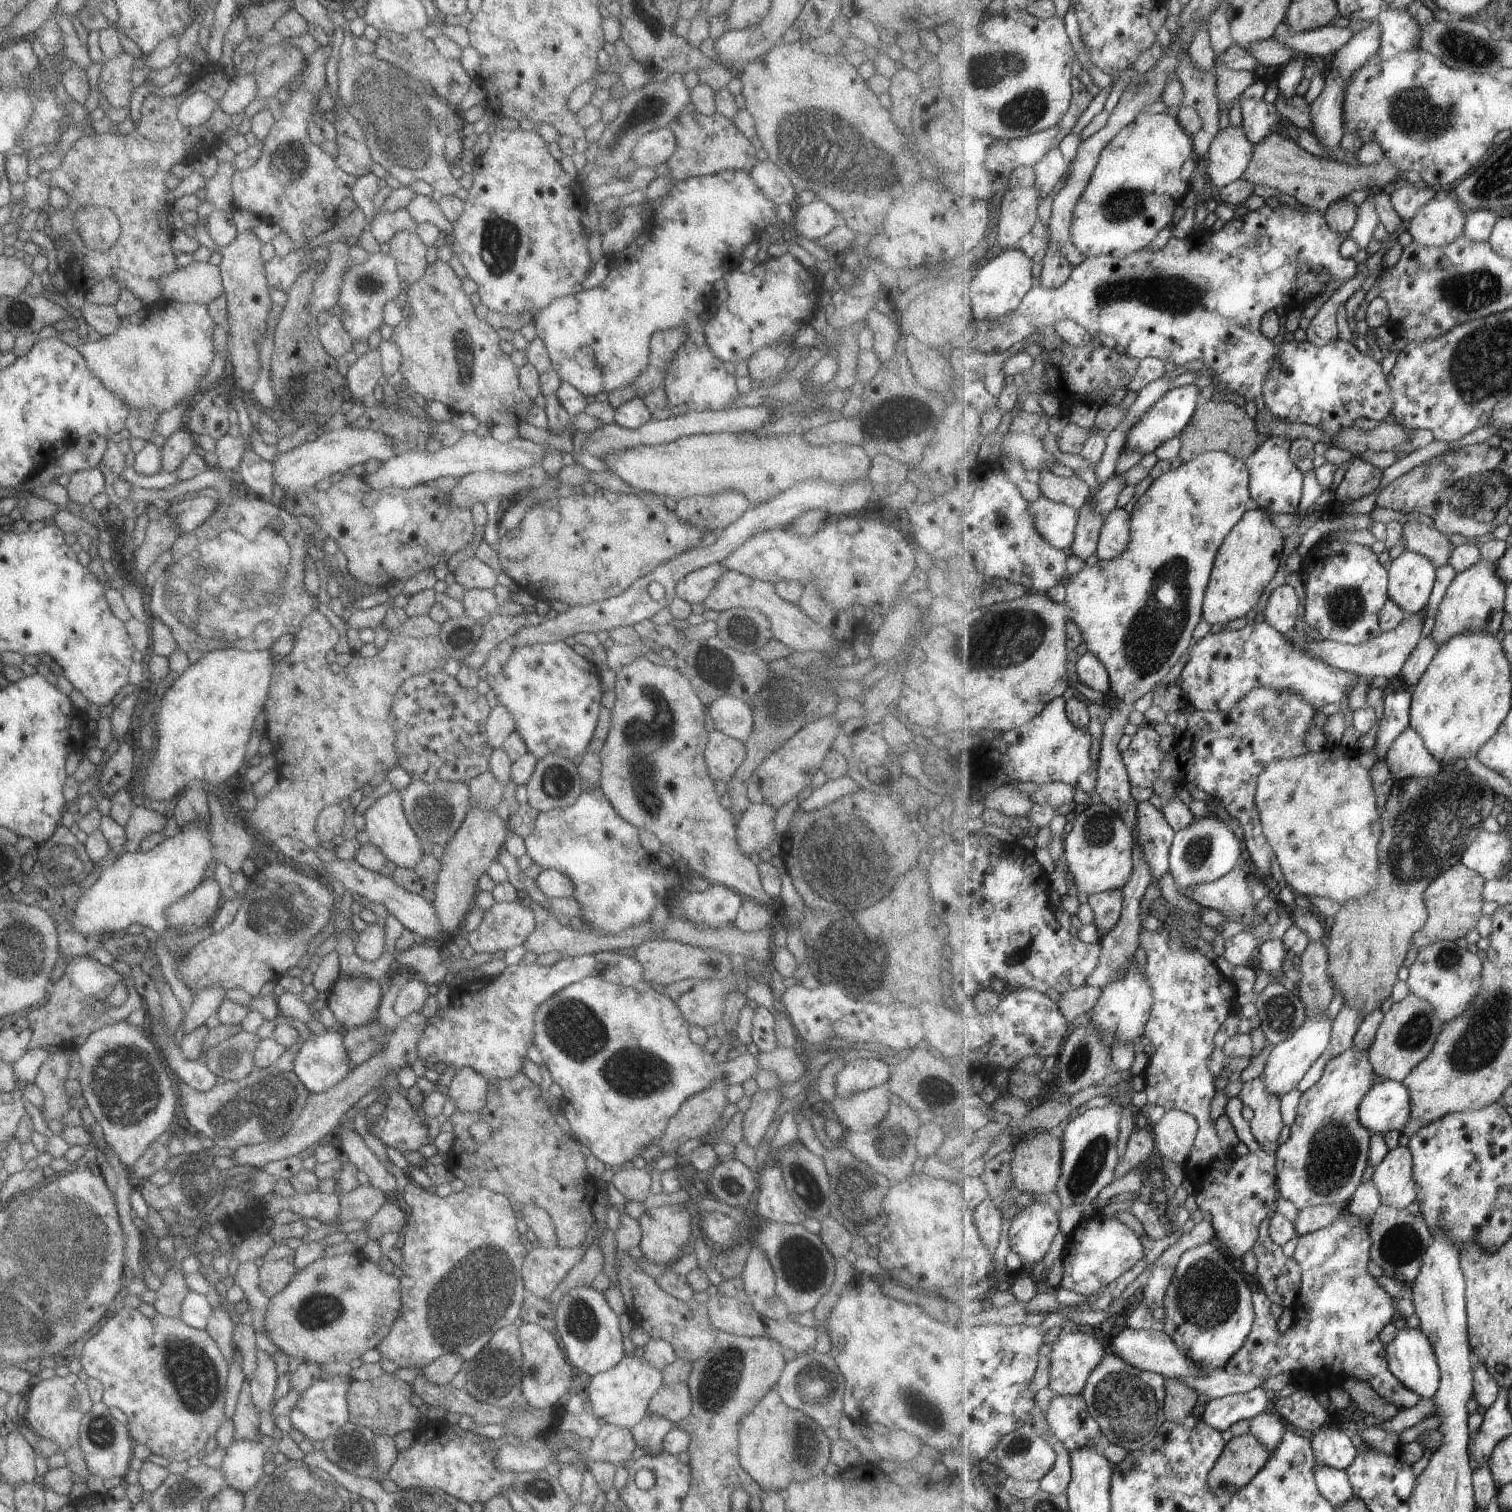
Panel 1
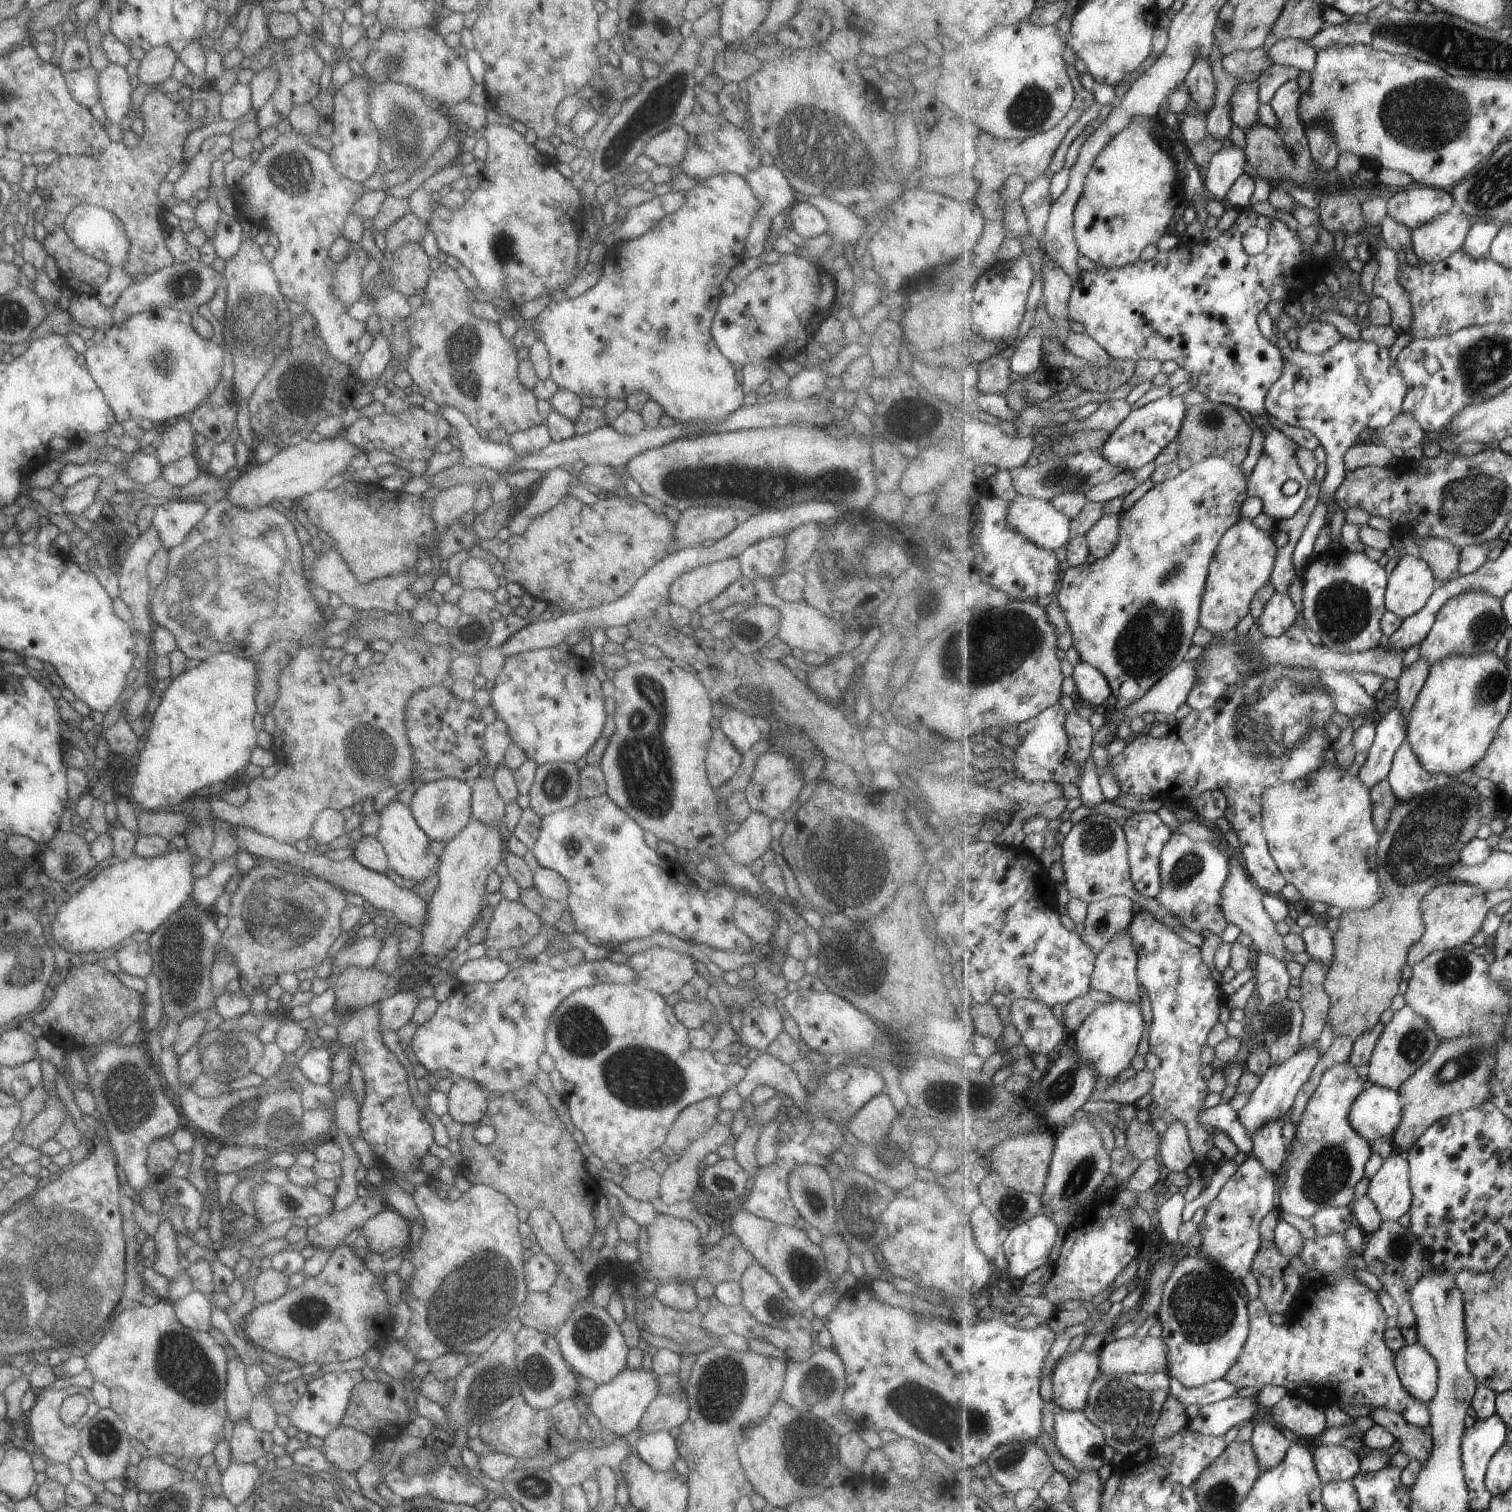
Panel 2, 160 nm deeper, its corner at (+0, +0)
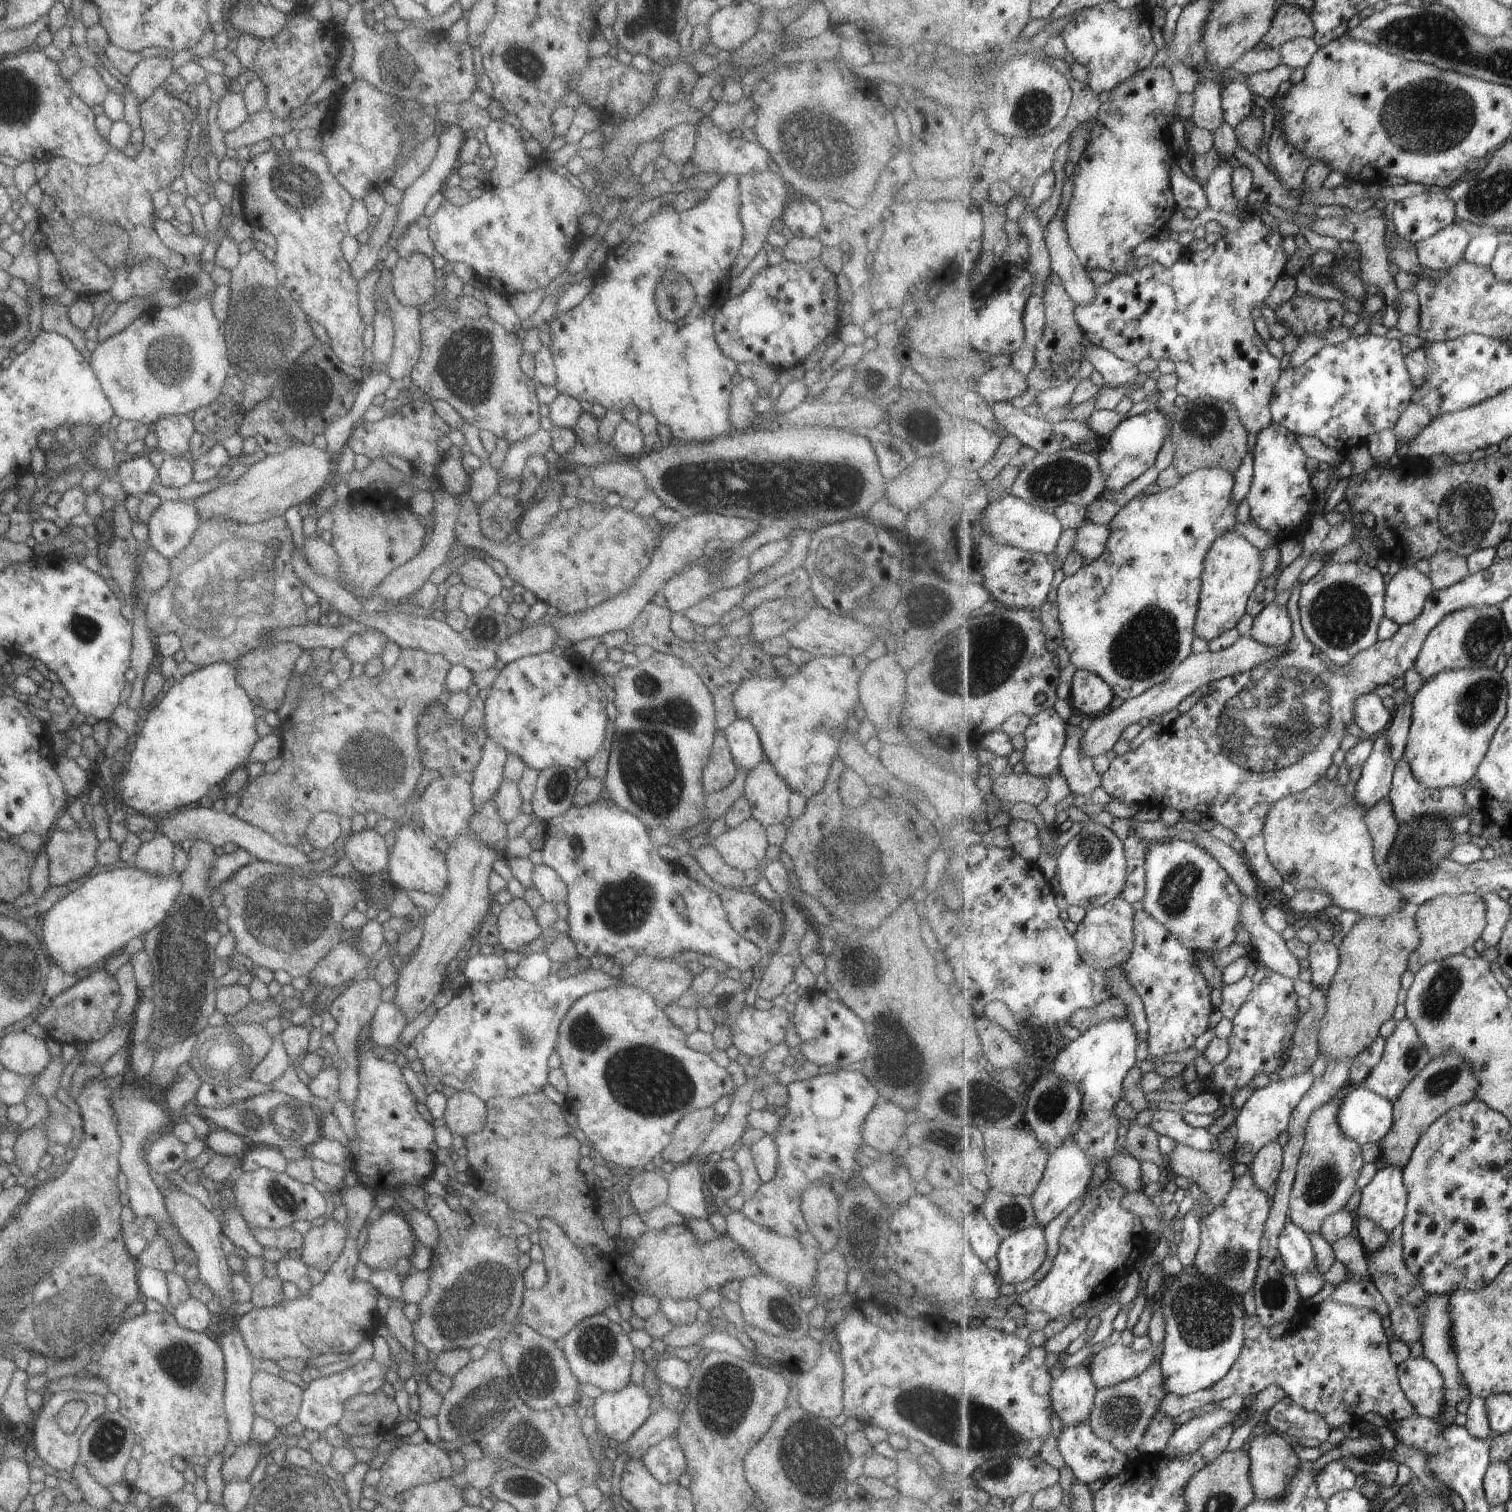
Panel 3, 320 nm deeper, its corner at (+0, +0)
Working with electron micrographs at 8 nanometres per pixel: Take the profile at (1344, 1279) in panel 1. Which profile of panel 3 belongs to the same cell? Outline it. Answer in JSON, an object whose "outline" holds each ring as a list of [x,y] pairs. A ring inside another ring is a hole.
{"outline":[[[1326,1302],[1318,1304],[1311,1315],[1301,1318],[1301,1321],[1287,1335],[1279,1338],[1269,1336],[1269,1328],[1263,1325],[1258,1315],[1246,1320],[1245,1345],[1240,1359],[1233,1366],[1232,1371],[1224,1380],[1212,1387],[1215,1392],[1215,1401],[1221,1402],[1231,1396],[1242,1396],[1246,1400],[1260,1394],[1271,1385],[1281,1386],[1285,1393],[1296,1404],[1309,1412],[1317,1412],[1323,1416],[1332,1428],[1346,1430],[1348,1426],[1358,1424],[1366,1415],[1377,1414],[1383,1416],[1390,1424],[1401,1422],[1417,1412],[1412,1401],[1405,1395],[1400,1386],[1398,1365],[1393,1361],[1389,1350],[1391,1335],[1383,1326],[1383,1316],[1379,1312],[1366,1310],[1357,1306],[1339,1304],[1339,1302]]]}

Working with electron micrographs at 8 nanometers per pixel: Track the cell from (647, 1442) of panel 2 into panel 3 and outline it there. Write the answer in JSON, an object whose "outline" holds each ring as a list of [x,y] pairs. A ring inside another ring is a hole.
{"outline":[[[671,1436],[661,1438],[657,1444],[645,1448],[640,1460],[651,1477],[662,1484],[678,1482],[679,1476],[685,1473],[684,1455],[676,1438]]]}

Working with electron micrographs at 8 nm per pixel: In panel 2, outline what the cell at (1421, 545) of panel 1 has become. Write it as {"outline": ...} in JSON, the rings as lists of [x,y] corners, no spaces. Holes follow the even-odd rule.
{"outline":[[[1429,536],[1417,545],[1420,547],[1420,558],[1429,564],[1437,581],[1448,583],[1459,576],[1461,549],[1453,542]]]}

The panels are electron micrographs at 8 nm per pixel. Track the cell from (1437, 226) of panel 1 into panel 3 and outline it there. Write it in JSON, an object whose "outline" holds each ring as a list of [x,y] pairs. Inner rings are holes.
{"outline":[[[1451,224],[1438,234],[1421,240],[1416,245],[1420,265],[1431,270],[1447,271],[1453,264],[1464,260],[1465,252],[1472,240],[1459,224]]]}

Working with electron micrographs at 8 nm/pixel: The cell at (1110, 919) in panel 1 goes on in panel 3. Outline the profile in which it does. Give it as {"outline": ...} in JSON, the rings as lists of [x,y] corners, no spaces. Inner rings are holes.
{"outline":[[[1122,897],[1111,900],[1101,908],[1087,911],[1085,920],[1078,925],[1073,935],[1081,952],[1081,959],[1086,964],[1103,971],[1125,965],[1131,959],[1135,945],[1135,914],[1131,902],[1127,902]]]}

